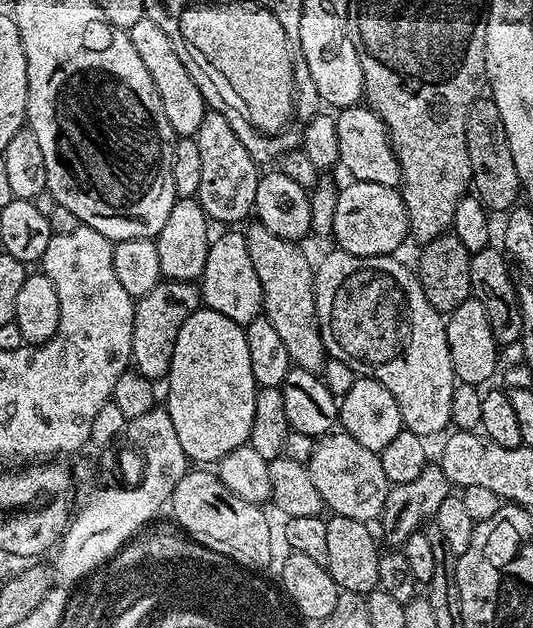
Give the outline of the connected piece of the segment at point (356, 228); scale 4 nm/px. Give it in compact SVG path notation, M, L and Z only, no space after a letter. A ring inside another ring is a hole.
M349 180L347 184L348 186L343 186L340 189L338 208L334 210L332 237L335 244L342 251L359 257L387 257L395 254L397 252L395 249L404 240L408 241L410 237L407 208L401 197L401 190L399 188L382 187L382 183L366 183L365 181Z

